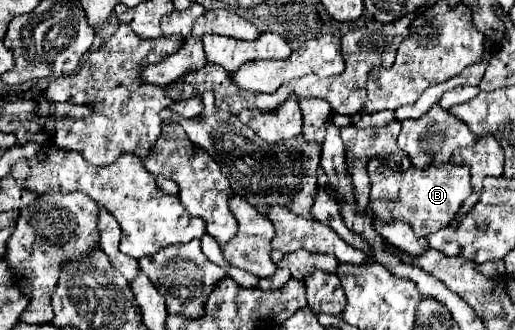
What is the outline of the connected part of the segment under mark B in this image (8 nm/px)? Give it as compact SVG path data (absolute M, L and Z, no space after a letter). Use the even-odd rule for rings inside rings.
M374 158L368 162L368 176L372 180L372 192L370 192L372 214L386 222L390 220L408 222L418 236L428 236L448 226L458 208L462 206L462 202L466 200L466 196L470 196L472 192L470 170L466 170L466 166L454 166L454 164L428 166L428 168L410 166L406 172L398 172Z

